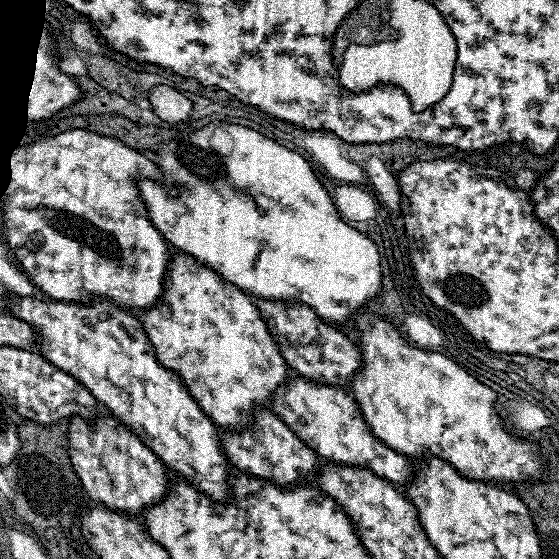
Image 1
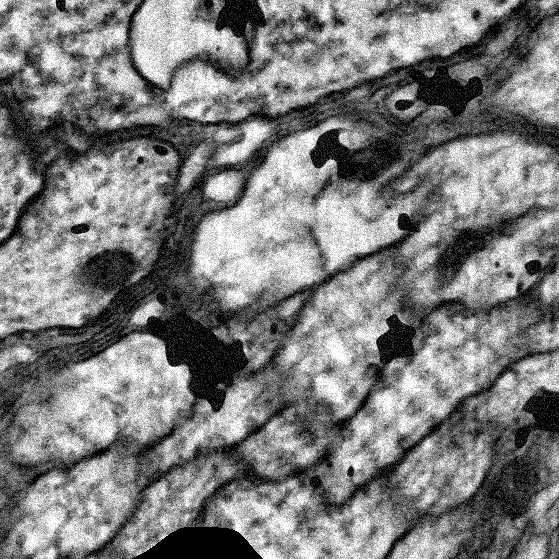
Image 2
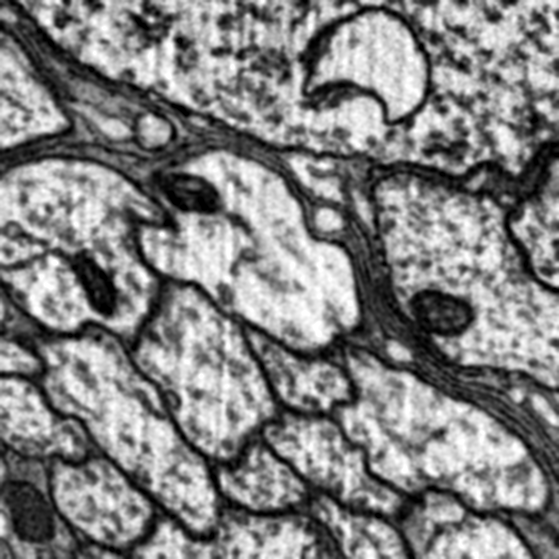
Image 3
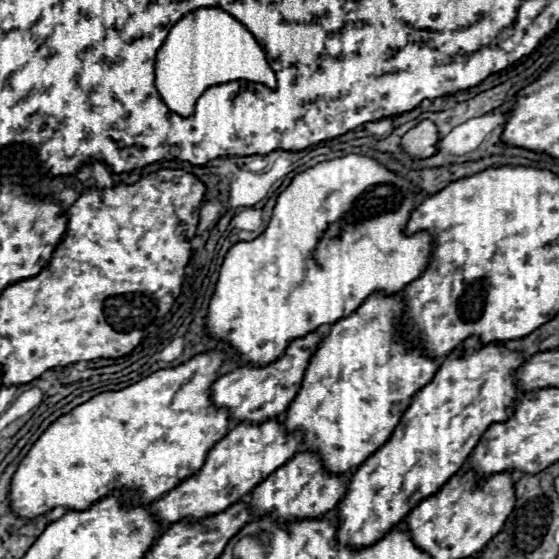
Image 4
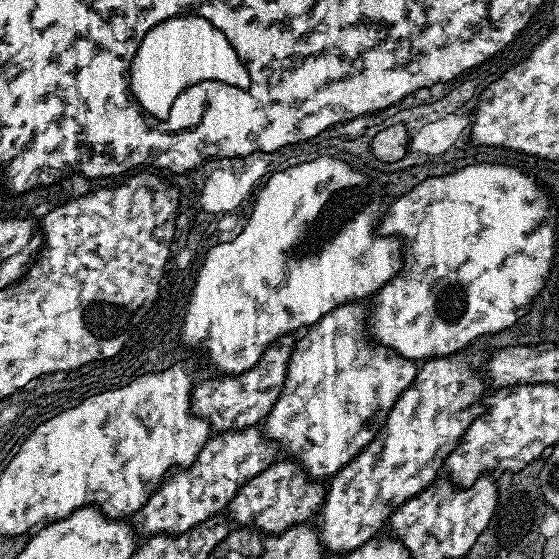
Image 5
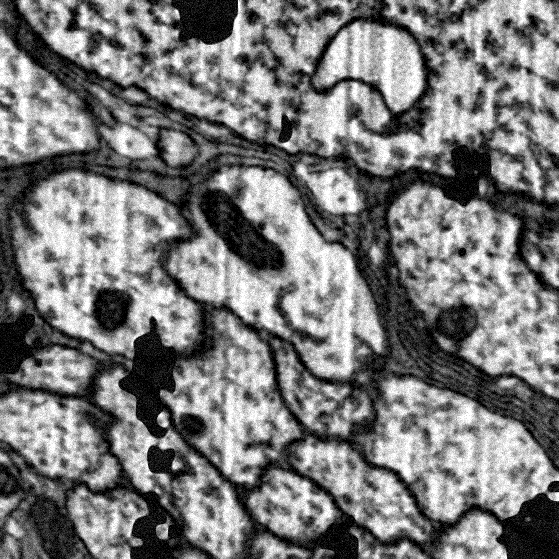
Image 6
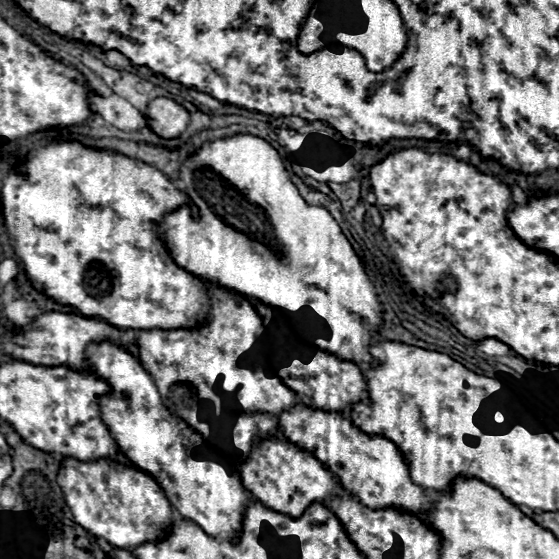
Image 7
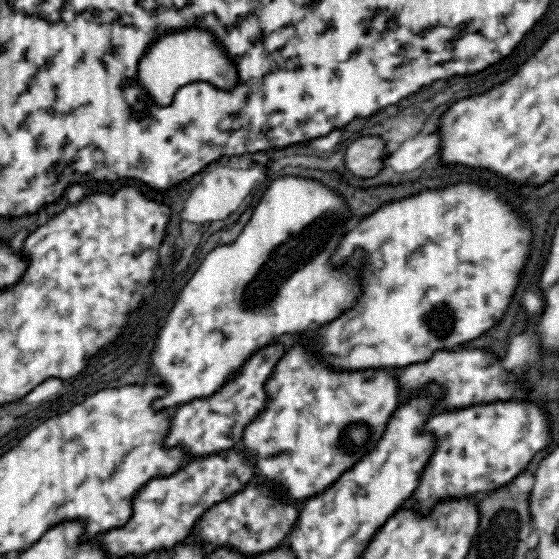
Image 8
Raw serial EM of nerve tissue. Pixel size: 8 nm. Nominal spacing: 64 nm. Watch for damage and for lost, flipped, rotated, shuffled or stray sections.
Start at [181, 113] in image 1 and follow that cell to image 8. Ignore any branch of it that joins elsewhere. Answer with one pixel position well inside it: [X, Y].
[365, 157]

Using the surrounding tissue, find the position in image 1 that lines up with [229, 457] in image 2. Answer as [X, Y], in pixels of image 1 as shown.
[336, 473]

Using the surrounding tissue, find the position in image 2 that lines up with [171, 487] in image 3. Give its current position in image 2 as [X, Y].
[365, 461]

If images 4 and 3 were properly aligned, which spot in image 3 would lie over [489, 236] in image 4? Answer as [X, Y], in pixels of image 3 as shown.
[89, 230]

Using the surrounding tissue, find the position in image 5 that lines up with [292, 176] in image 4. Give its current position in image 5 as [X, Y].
[271, 176]

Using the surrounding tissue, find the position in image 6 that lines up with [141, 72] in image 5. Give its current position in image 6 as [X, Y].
[417, 72]

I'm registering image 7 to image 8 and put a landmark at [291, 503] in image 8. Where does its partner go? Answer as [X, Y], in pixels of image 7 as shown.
[252, 467]

